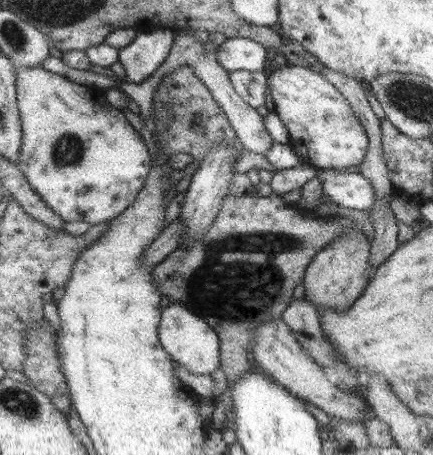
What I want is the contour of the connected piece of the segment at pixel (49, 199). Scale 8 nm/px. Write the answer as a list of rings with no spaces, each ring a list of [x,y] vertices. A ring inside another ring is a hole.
[[[22,67],[17,74],[17,104],[24,132],[24,143],[21,144],[17,165],[27,179],[27,182],[31,185],[31,188],[41,197],[46,206],[55,214],[58,214],[64,222],[83,221],[95,226],[118,217],[136,201],[141,189],[145,186],[150,168],[152,167],[149,148],[146,146],[146,142],[141,134],[125,119],[122,111],[108,102],[104,93],[104,90],[96,86],[71,82],[65,76],[58,76],[57,74],[47,72],[43,67]]]

